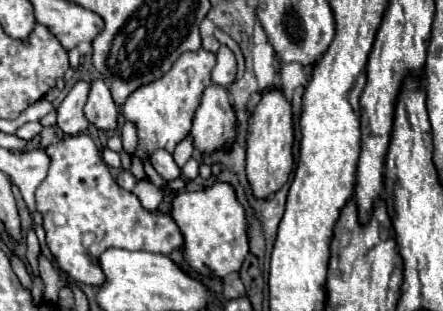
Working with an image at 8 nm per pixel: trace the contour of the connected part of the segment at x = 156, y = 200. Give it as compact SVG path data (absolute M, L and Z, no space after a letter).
M150 181L136 183L136 187L132 189L132 193L140 199L140 203L142 203L142 207L146 211L154 211L160 205L160 201L162 201L162 189L158 189L156 185L152 185Z

